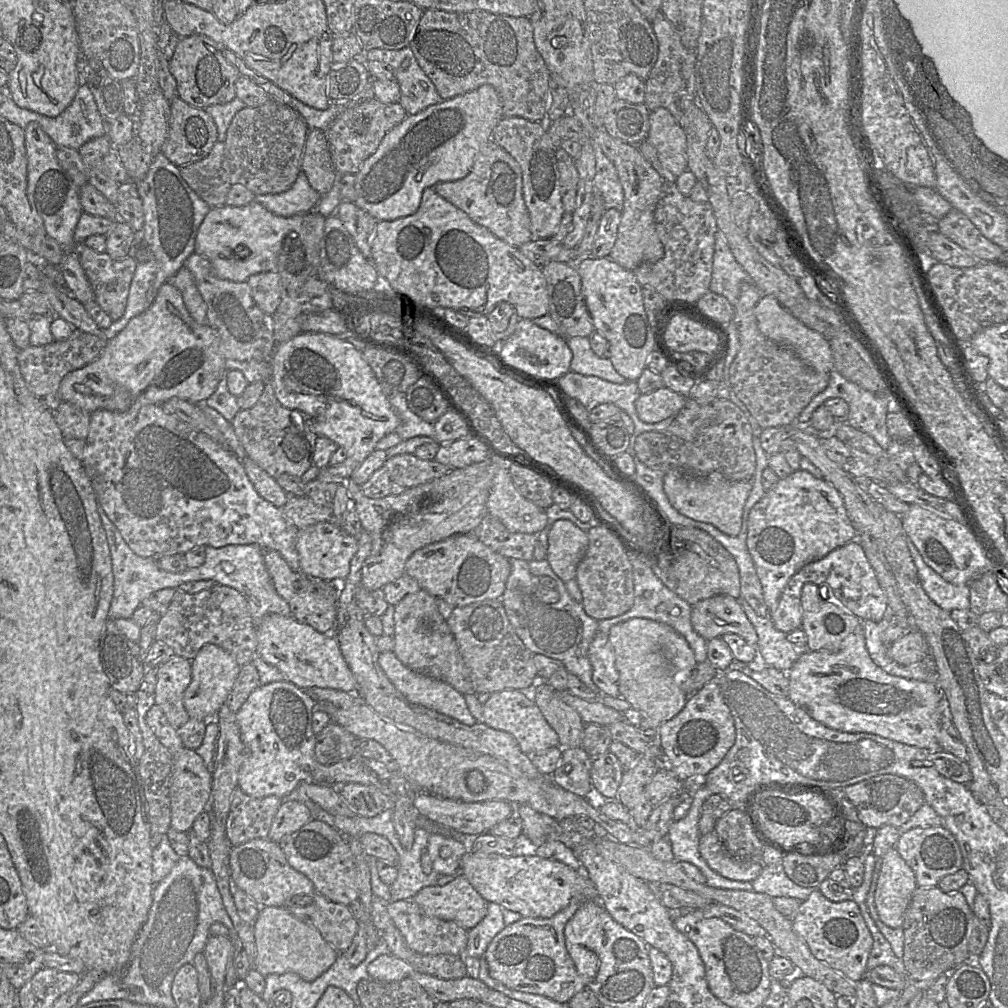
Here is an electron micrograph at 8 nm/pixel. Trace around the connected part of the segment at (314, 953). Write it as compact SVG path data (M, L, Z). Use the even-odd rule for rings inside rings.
M261 907L254 926L256 957L254 966L264 977L270 974L295 973L307 982L314 981L326 972L336 961L338 951L321 936L320 932L294 917L285 907Z

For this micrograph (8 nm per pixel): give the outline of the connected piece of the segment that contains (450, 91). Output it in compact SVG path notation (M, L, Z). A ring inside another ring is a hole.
M423 10L409 47L442 100L489 84L500 98L504 118L520 117L547 125L551 73L537 50L529 17L511 17L483 10Z

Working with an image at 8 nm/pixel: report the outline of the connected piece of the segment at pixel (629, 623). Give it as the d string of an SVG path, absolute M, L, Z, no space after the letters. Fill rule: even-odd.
M631 618L613 625L608 633L615 656L615 667L618 671L618 688L620 697L626 700L631 708L645 713L653 722L652 732L644 732L651 736L651 752L641 756L649 756L663 762L659 727L662 723L679 714L692 693L692 672L696 667L693 650L683 635L668 624L646 618Z

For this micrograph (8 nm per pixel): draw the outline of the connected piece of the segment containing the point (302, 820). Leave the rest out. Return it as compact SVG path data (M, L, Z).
M282 802L269 830L268 839L275 843L307 824L313 818L310 809L302 802Z

